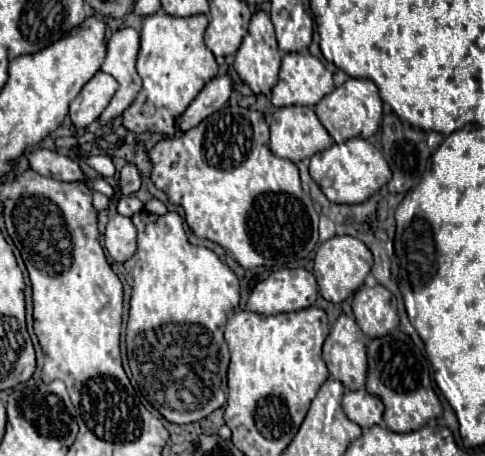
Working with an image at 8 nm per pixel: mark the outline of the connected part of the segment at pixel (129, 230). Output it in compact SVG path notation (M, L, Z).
M111 215L105 229L105 249L115 263L125 263L137 251L137 229L125 215Z

